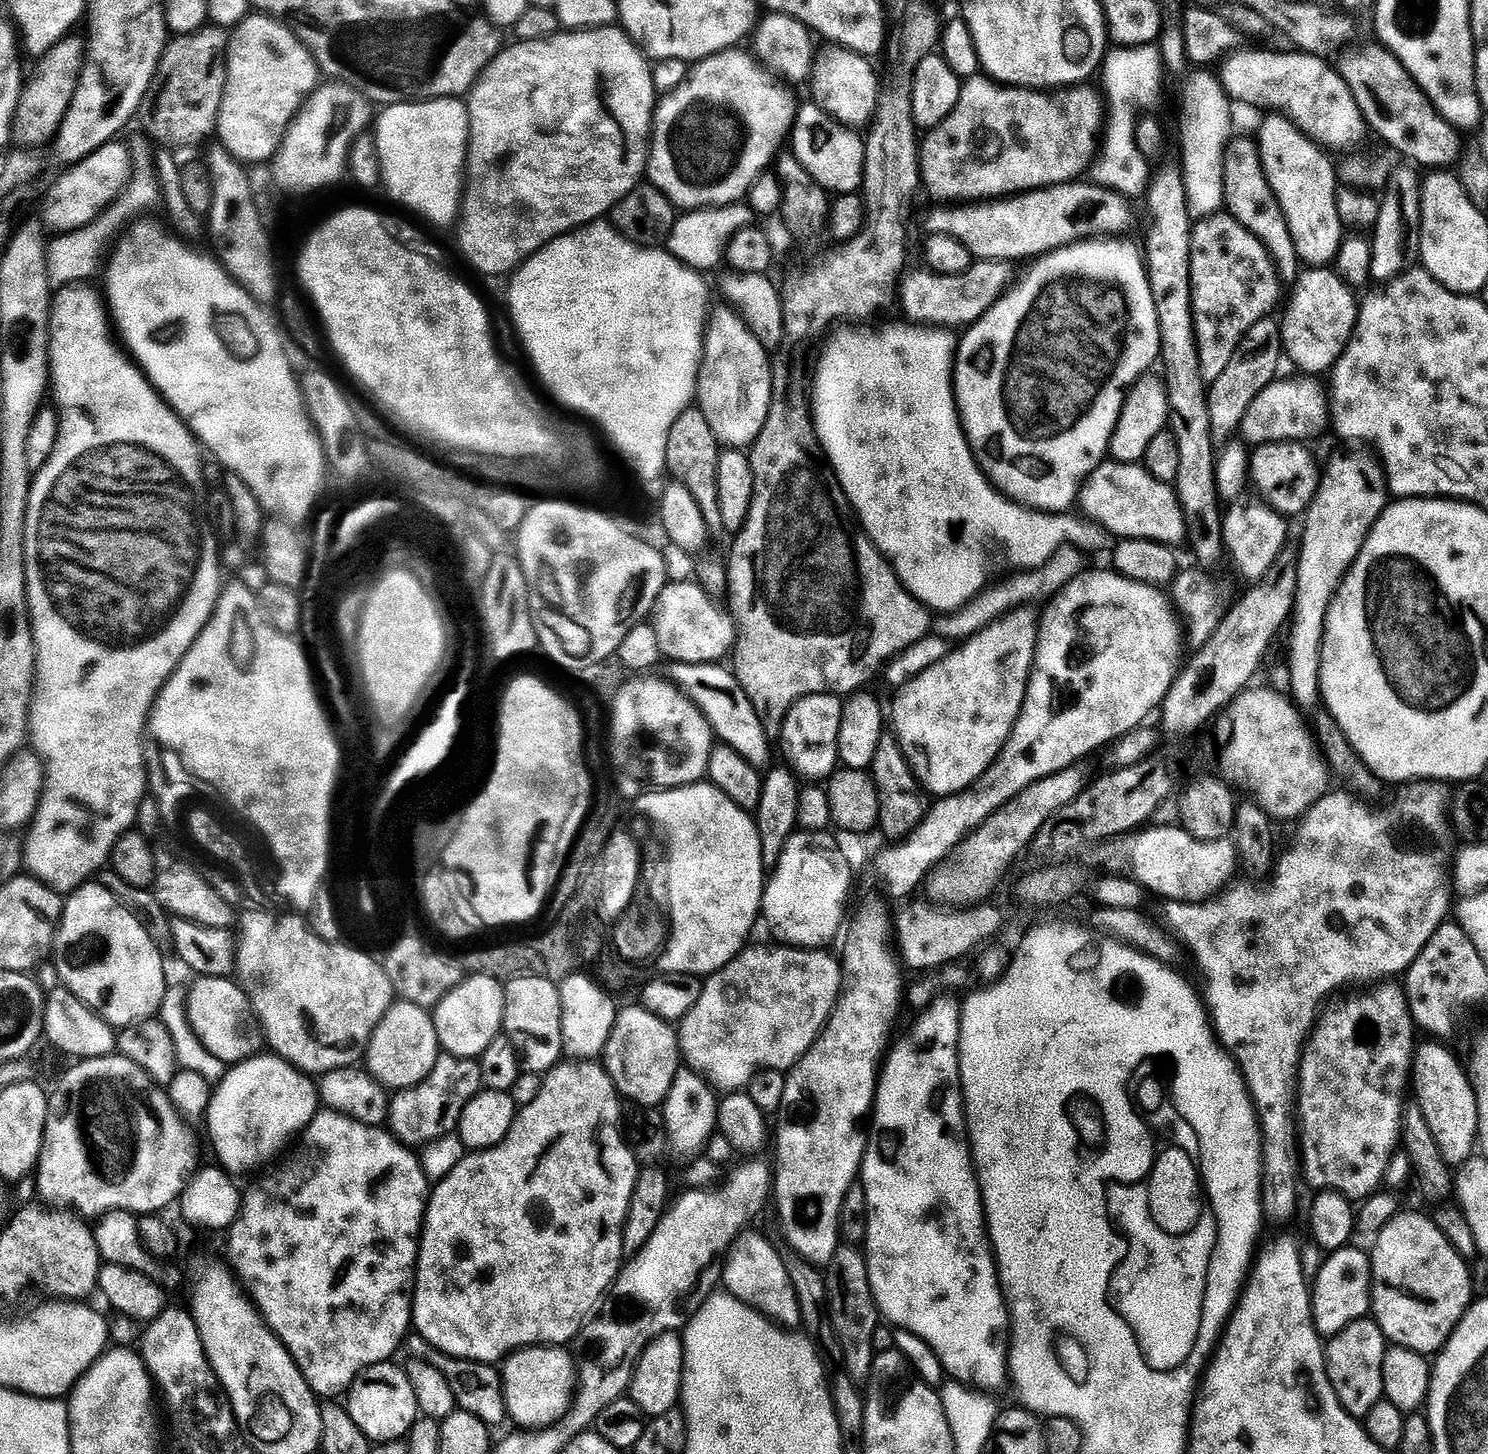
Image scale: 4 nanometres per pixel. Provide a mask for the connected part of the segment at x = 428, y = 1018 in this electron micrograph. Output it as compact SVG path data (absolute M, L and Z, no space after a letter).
M396 1002L388 1009L382 1022L374 1030L366 1053L367 1071L381 1088L413 1088L432 1073L436 1059L442 1055L440 1039L432 1018L433 1013L429 1009L419 1008L413 1004Z

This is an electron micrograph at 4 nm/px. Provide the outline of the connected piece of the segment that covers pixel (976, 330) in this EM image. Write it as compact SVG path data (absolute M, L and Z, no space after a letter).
M1083 238L1064 248L1056 248L1039 257L1031 265L1032 269L1024 277L1017 279L1008 291L1000 297L998 303L963 333L960 353L954 356L954 391L956 407L962 421L962 427L968 437L968 443L985 475L999 488L1009 500L1023 504L1025 508L1064 514L1077 503L1080 489L1087 478L1109 455L1108 443L1116 424L1123 414L1125 400L1133 389L1147 377L1152 363L1161 359L1160 319L1156 309L1156 299L1152 293L1152 283L1148 277L1148 265L1145 253L1136 244L1118 238Z

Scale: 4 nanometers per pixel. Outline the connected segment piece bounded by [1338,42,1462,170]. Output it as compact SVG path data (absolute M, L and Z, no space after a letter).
M1376 42L1364 44L1360 48L1360 60L1344 60L1338 64L1338 71L1352 87L1365 125L1371 131L1373 128L1393 153L1401 152L1406 159L1428 168L1424 170L1448 170L1459 161L1462 155L1461 133L1449 120L1442 118L1393 52Z

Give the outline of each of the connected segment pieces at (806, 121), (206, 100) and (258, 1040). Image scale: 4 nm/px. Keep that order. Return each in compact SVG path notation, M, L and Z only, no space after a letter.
M819 103L797 107L796 121L792 123L790 133L790 152L797 162L823 188L832 194L856 194L861 191L864 174L865 141L860 141L861 134L845 124L841 124L834 116L824 110Z
M205 26L197 32L169 39L156 71L154 91L150 96L152 117L148 120L147 129L164 143L161 145L181 150L215 133L228 81L229 39L225 29L215 26Z
M206 976L197 981L188 989L188 1017L196 1037L203 1042L206 1050L228 1066L257 1055L262 1048L262 1029L248 995L239 983L223 976Z

